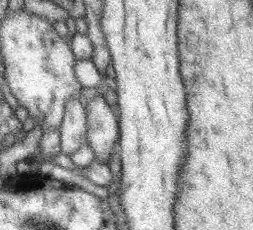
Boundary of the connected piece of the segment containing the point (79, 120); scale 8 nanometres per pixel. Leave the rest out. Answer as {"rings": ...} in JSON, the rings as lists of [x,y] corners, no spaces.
{"rings":[[[71,98],[61,126],[61,147],[65,155],[73,155],[88,144],[88,113],[78,98]]]}

